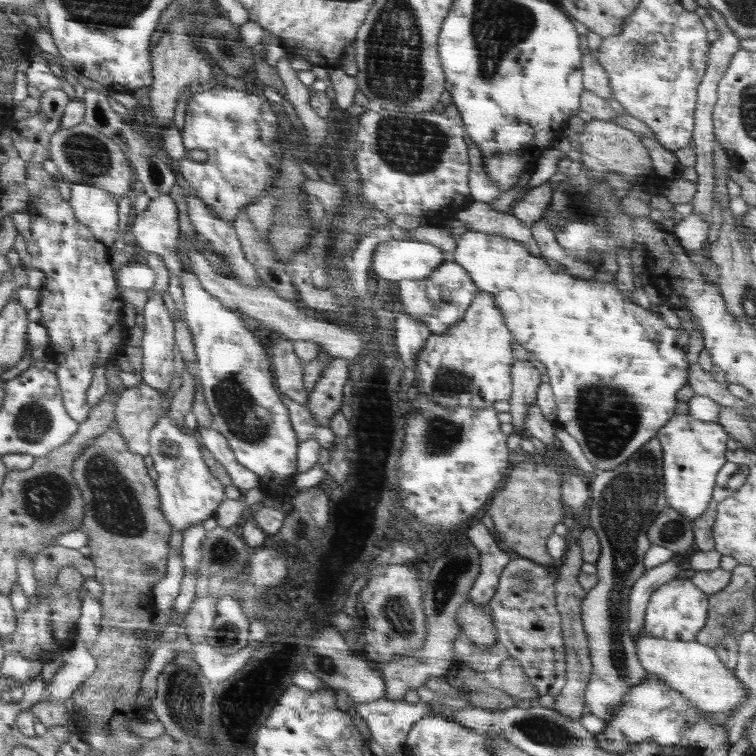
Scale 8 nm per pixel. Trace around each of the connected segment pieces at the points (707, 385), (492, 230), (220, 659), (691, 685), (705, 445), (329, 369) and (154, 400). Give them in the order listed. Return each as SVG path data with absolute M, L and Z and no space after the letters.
M698 363L692 364L691 378L688 384L696 395L708 396L708 398L712 398L714 402L720 404L722 408L729 407L741 411L746 405L752 403L750 399L744 400L732 395L728 391L727 385L713 379L710 372L705 371Z
M471 200L467 207L458 212L457 219L466 224L468 231L478 231L518 240L533 255L544 258L538 250L531 228L510 213L495 211L484 202Z
M256 641L256 646L246 646L234 654L224 655L208 643L193 644L192 650L194 658L198 660L204 674L208 680L214 684L228 680L235 672L246 665L246 661L252 657L252 653L258 649L260 642Z
M645 633L634 640L636 654L644 670L656 673L660 679L664 679L664 683L684 694L690 705L698 707L701 711L729 712L738 708L748 698L744 682L726 668L713 647L704 646L704 643L697 640L669 641Z
M678 414L672 418L657 436L664 448L664 478L667 478L668 506L680 512L688 520L702 516L712 500L714 478L727 460L726 430L718 422L701 422L692 416Z
M334 357L324 368L320 380L316 382L306 403L313 420L322 427L327 427L331 419L343 406L342 389L349 380L349 371L353 362L350 359Z
M146 382L138 383L123 391L122 398L120 398L117 405L116 421L117 426L120 427L120 432L122 432L122 436L128 442L128 448L132 452L142 454L142 456L150 456L152 429L156 428L158 422L165 416L166 412L170 412L170 409L173 407L174 398L176 398L176 394L180 391L180 387L180 384L176 382L176 386L172 387L170 392L166 392L166 396Z

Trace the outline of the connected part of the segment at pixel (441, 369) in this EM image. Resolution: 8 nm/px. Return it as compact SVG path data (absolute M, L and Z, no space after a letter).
M479 290L480 298L472 302L472 310L468 310L468 318L456 326L456 330L444 331L442 335L432 335L426 340L418 358L416 370L413 371L411 388L420 389L428 397L432 397L443 408L468 407L477 410L489 408L499 400L510 400L512 394L512 364L514 364L513 343L516 342L513 332L509 330L505 316L497 307L495 296Z

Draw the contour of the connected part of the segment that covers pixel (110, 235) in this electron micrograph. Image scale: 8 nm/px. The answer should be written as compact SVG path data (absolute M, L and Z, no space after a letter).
M88 183L64 185L79 221L87 224L100 242L111 247L116 240L123 240L119 195Z

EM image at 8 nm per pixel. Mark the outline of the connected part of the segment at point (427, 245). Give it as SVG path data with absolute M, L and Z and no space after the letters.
M430 236L421 241L387 240L373 252L370 272L394 284L402 280L420 281L430 277L448 256Z

